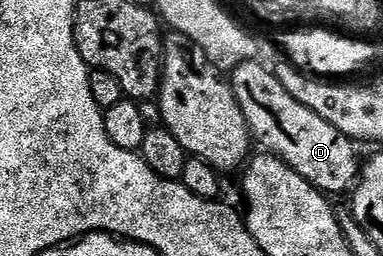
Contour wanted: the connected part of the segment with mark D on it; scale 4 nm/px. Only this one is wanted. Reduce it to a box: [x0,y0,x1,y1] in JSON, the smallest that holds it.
[232,62,360,194]

